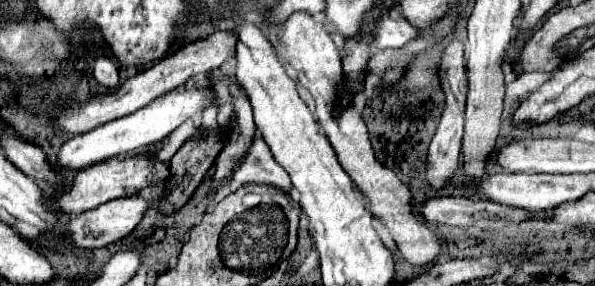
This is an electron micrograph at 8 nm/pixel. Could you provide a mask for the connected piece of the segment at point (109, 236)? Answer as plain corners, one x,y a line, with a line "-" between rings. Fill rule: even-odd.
122,197
122,199
114,199
114,201
108,201
96,209
90,209
90,211
84,211
82,215
78,215
76,219
70,221
70,231
72,231
72,241
78,245
78,247
84,247
84,249
98,249
98,247
104,247
108,243
114,243
114,241
120,241
124,239
126,235
130,235
136,225
142,221
142,217
146,215
146,211
152,207
152,201
150,199
144,199
144,197

